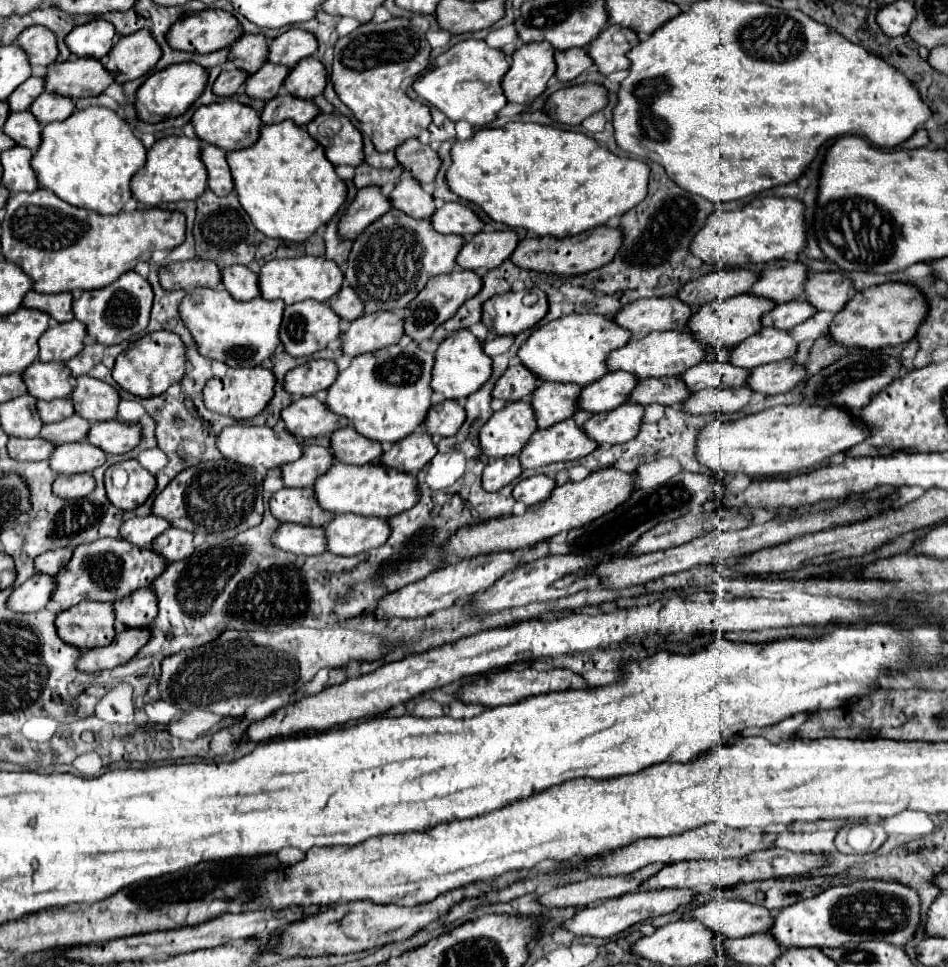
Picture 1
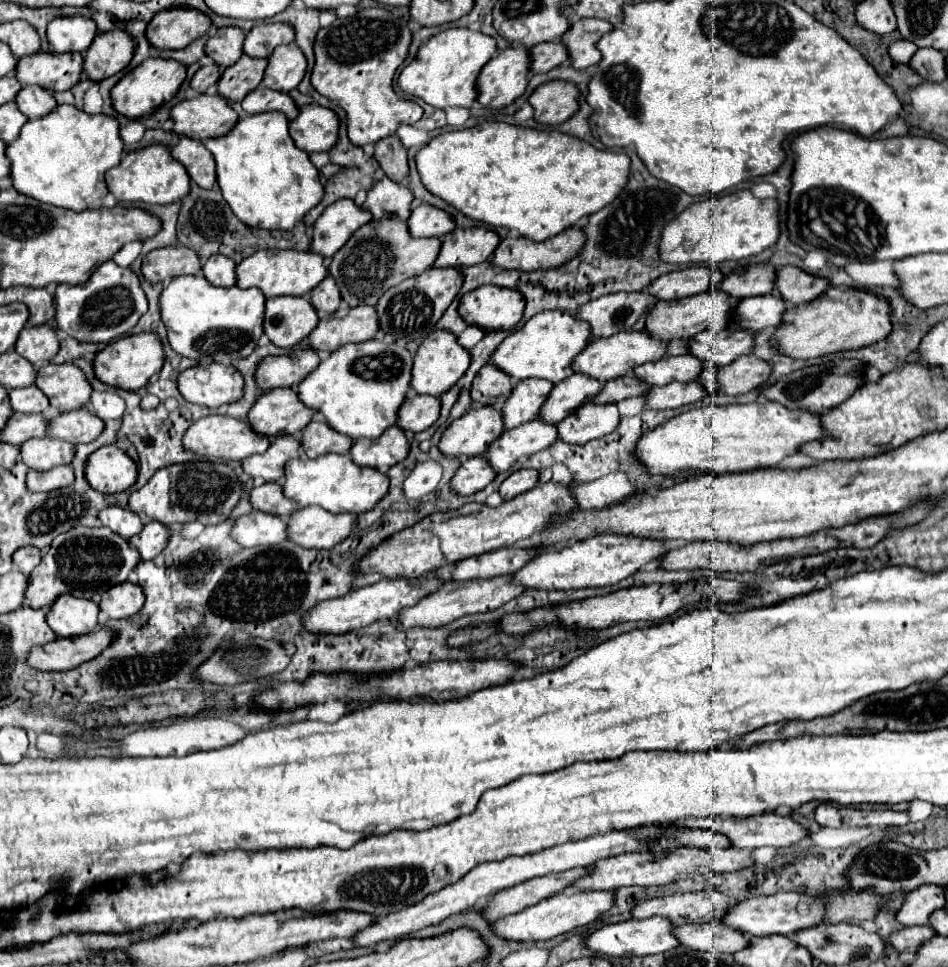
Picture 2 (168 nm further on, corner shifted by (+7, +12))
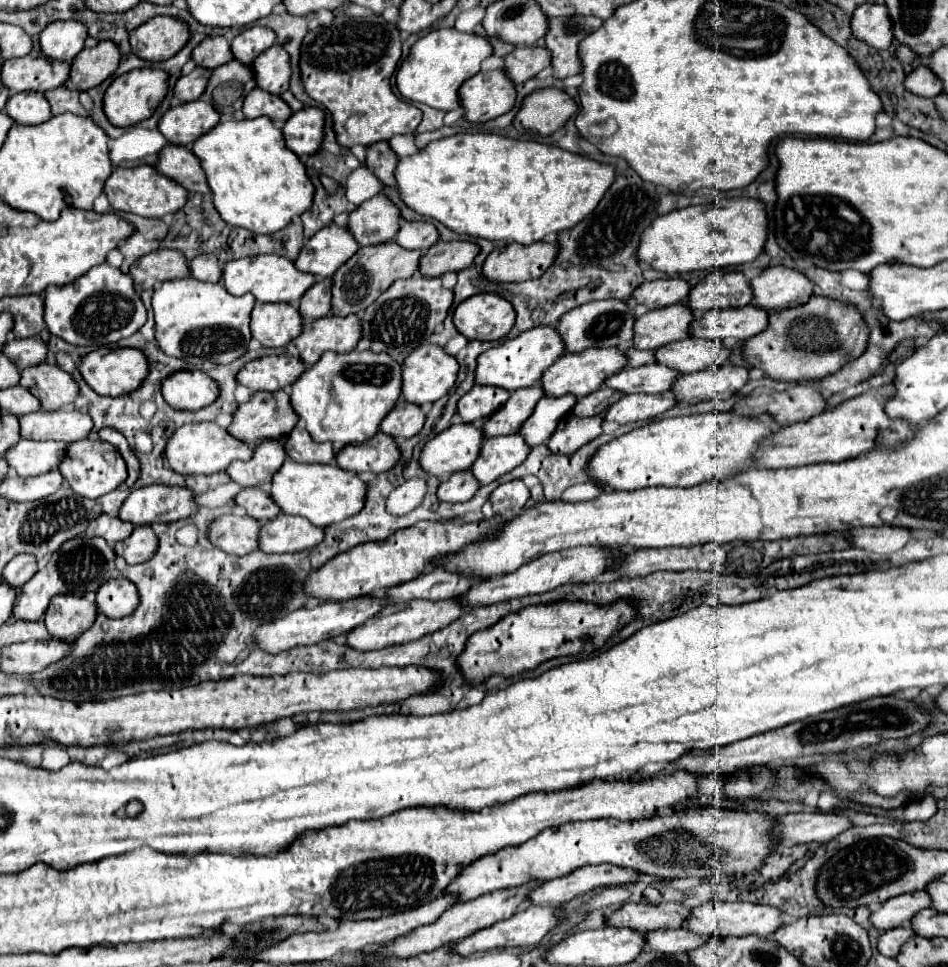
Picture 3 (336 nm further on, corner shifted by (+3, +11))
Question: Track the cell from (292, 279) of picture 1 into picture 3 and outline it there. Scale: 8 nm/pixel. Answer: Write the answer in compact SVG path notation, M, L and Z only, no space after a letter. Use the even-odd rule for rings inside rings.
M259 255L259 257L243 257L239 261L229 261L223 265L221 279L225 289L231 295L245 295L253 293L255 301L259 303L297 303L301 295L315 283L315 277L309 273L299 273L295 263L279 257L279 255Z

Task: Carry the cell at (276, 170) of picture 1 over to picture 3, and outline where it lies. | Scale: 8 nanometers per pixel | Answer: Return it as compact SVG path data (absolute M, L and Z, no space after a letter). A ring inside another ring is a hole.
M269 117L257 119L241 119L241 121L221 121L211 131L201 135L193 149L195 157L201 161L201 169L205 171L207 185L213 193L213 205L219 217L235 227L249 229L253 233L275 233L291 223L293 215L301 215L311 207L313 201L313 183L307 177L305 165L287 149L283 143L283 133L273 125Z

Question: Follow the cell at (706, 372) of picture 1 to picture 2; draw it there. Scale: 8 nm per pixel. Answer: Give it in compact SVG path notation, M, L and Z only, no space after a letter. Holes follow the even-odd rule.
M683 354L683 356L665 356L657 362L643 364L641 368L635 368L635 376L645 380L651 386L665 386L673 380L677 382L691 382L701 376L705 368L705 362L701 362L697 356Z

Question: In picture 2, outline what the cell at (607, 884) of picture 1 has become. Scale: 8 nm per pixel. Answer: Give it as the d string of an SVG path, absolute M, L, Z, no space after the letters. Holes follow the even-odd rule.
M571 868L567 872L527 880L523 884L507 888L505 892L499 892L483 908L483 914L485 914L487 920L499 920L503 916L517 914L517 912L525 910L527 906L539 904L541 900L547 900L547 898L567 890L571 884L575 884L583 876L589 876L591 872L593 870L589 870L589 868Z

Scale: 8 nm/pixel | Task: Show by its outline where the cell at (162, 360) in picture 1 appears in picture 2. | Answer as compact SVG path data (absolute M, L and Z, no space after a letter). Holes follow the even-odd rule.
M141 332L141 334L131 334L125 338L119 338L115 342L109 342L93 360L95 376L111 386L123 388L123 390L139 390L143 388L151 376L159 374L165 362L165 352L161 338L155 332Z

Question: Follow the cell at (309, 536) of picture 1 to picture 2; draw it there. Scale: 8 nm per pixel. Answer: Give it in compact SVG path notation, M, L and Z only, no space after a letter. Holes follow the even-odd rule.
M251 512L235 522L233 538L241 546L271 546L287 540L287 520L265 512Z

